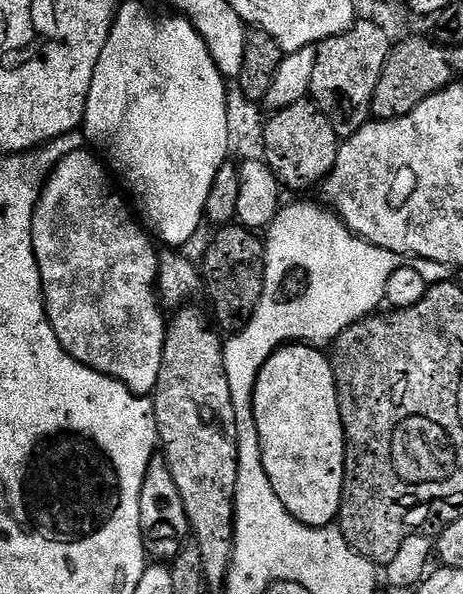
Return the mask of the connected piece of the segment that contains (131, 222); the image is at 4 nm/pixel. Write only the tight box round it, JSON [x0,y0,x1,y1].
[32,149,168,396]

